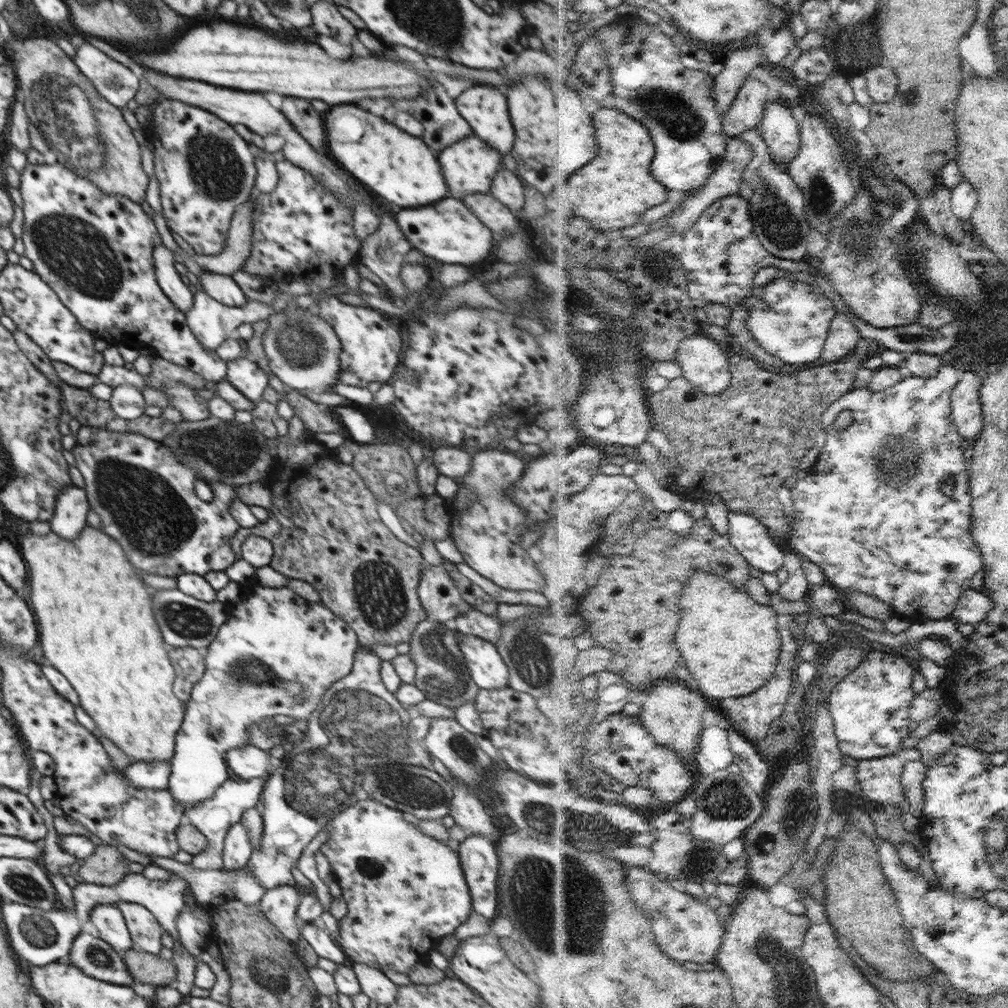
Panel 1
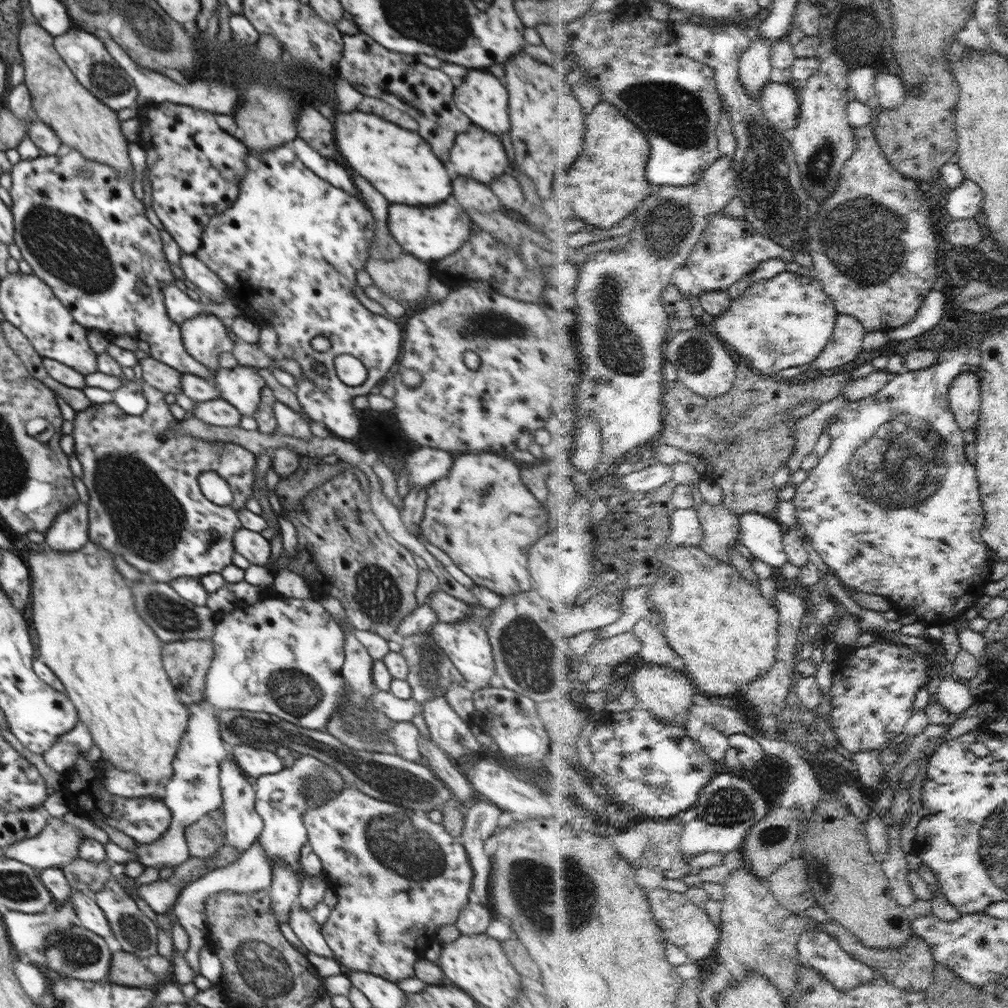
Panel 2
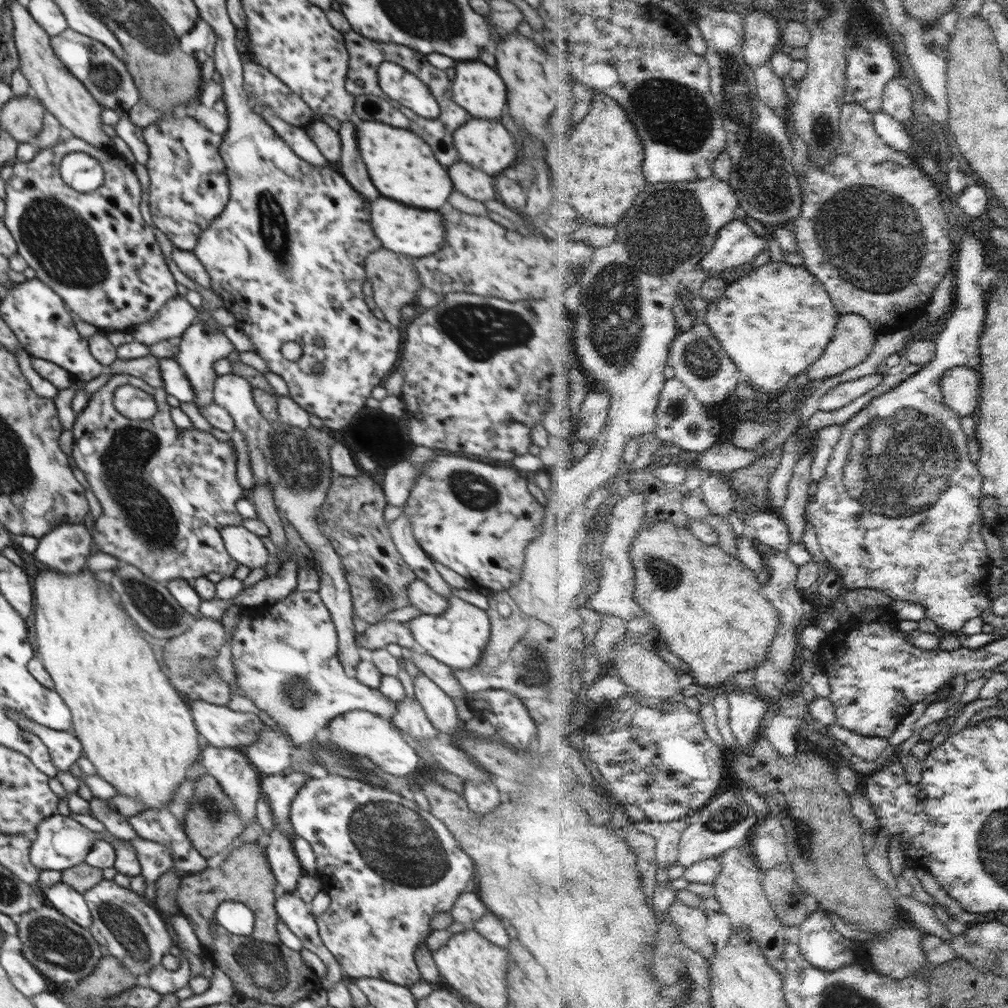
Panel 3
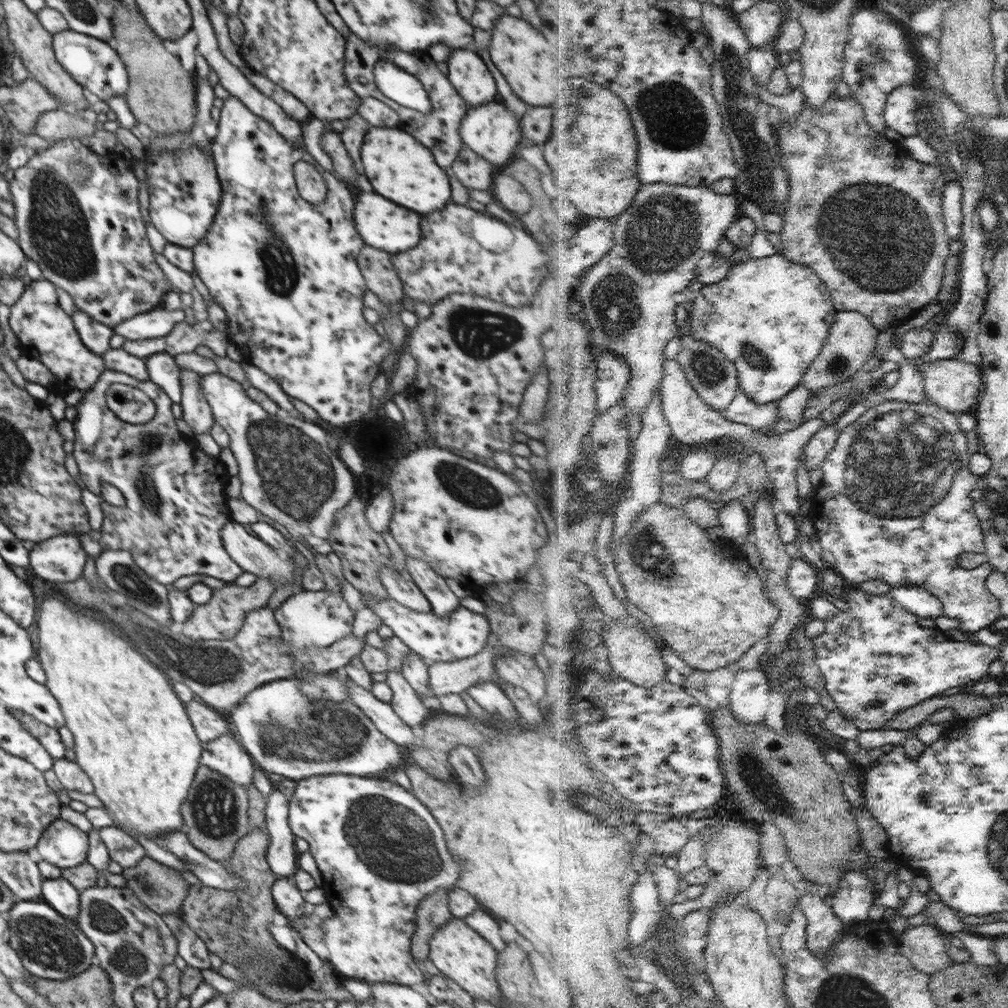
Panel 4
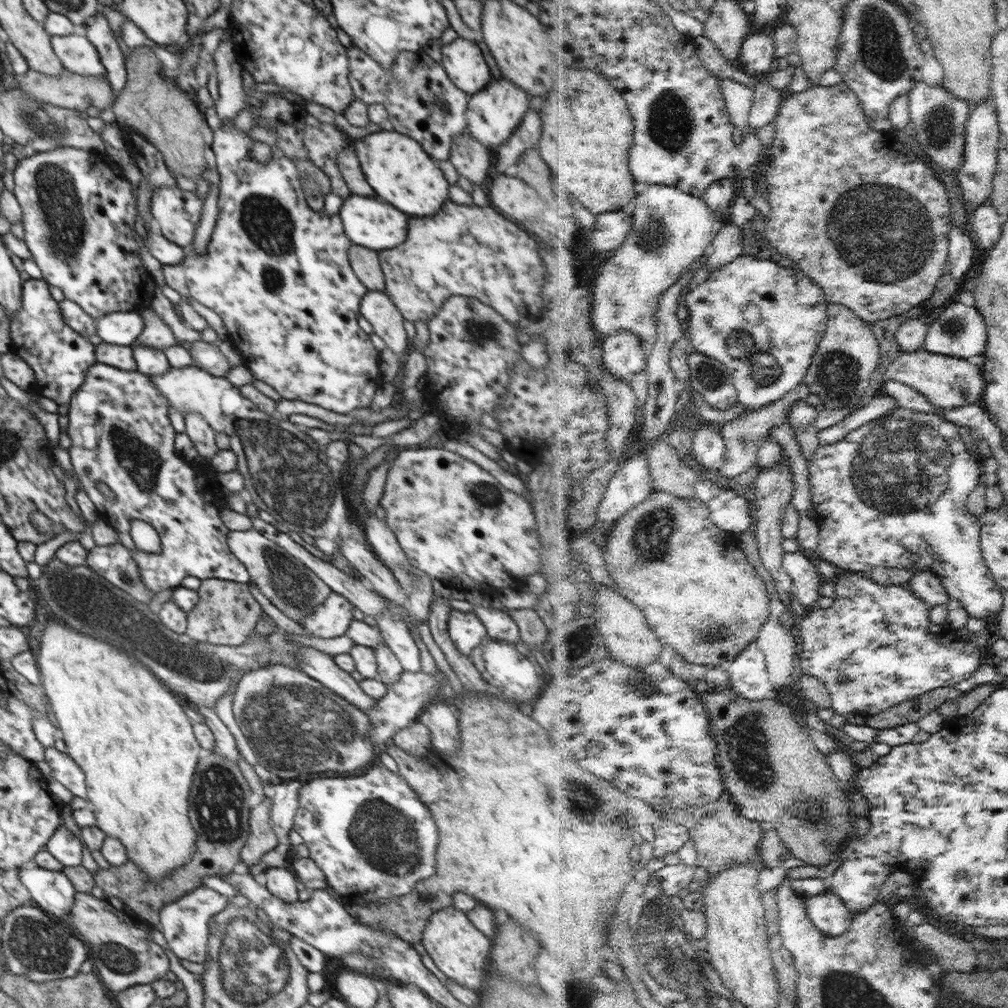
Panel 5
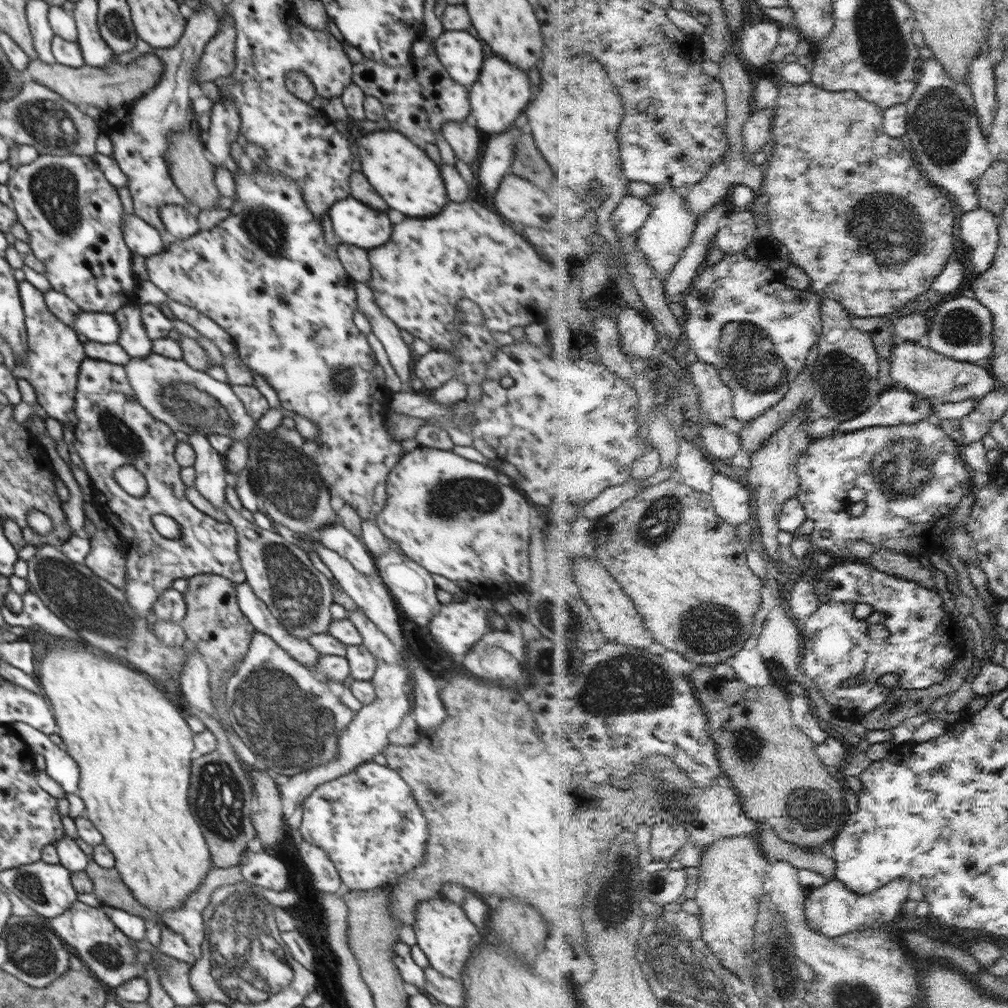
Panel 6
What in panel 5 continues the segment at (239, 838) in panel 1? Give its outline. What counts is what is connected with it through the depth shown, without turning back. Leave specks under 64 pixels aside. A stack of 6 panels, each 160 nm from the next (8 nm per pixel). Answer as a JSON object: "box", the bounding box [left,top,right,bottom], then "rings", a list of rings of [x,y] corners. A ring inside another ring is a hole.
{"box":[195,704,241,763],"rings":[[[198,704],[195,711],[204,716],[205,723],[213,732],[215,747],[212,752],[237,763],[241,753],[237,749],[235,738],[230,732],[230,729],[220,720],[220,717],[216,714],[215,709],[211,708],[211,706],[199,706]]]}

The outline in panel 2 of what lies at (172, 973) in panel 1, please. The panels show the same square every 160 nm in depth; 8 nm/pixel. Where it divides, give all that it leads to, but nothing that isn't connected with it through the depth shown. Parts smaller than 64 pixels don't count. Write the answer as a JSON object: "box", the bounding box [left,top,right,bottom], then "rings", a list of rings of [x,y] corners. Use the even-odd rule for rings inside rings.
{"box":[107,950,158,987],"rings":[[[122,950],[112,953],[107,982],[127,987],[156,987],[158,975],[147,967],[145,960]]]}

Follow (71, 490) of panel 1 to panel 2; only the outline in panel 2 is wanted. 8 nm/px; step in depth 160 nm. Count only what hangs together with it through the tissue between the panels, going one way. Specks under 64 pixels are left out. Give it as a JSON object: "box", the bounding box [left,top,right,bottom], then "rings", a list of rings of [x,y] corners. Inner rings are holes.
{"box":[44,499,89,552],"rings":[[[78,499],[53,520],[44,537],[54,552],[81,551],[89,542],[89,506]]]}

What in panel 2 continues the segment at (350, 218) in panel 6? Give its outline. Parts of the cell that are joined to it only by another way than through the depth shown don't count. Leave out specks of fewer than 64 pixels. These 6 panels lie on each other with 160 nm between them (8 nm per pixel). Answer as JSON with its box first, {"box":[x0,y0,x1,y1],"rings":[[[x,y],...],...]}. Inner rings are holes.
{"box":[388,204,473,262],"rings":[[[390,204],[388,208],[388,228],[392,236],[406,253],[425,262],[442,260],[460,250],[460,246],[470,238],[473,224],[464,210],[452,204],[440,204],[432,208]]]}

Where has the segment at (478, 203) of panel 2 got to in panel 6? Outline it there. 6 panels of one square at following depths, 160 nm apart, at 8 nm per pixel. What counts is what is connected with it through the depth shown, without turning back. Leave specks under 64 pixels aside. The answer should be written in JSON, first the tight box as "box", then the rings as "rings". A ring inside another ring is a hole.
{"box":[441,120,480,165],"rings":[[[471,120],[448,121],[442,125],[441,135],[462,162],[469,165],[476,160],[480,150],[480,136]]]}

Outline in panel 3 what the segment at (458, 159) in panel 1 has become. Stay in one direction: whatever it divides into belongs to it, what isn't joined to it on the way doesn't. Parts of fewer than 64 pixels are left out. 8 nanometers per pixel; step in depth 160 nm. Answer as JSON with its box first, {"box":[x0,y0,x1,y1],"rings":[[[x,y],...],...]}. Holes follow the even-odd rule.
{"box":[453,118,519,176],"rings":[[[472,118],[454,132],[453,143],[460,160],[464,160],[474,168],[483,170],[490,176],[503,172],[505,168],[510,166],[519,165],[519,151],[514,145],[514,138],[500,121]]]}

